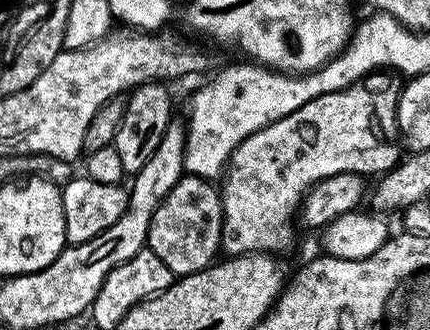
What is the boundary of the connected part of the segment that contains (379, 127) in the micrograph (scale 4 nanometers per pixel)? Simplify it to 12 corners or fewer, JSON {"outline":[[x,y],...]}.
{"outline":[[364,82],[251,133],[220,184],[221,251],[293,243],[301,200],[403,158]]}

